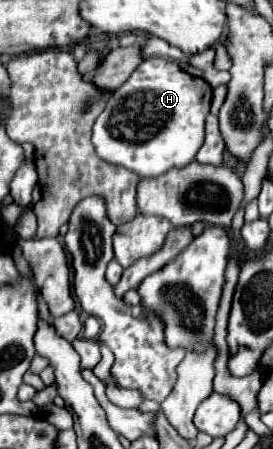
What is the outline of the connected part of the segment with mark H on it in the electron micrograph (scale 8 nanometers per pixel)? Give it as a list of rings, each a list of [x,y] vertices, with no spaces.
[[[146,58],[134,74],[114,92],[106,110],[96,118],[92,130],[92,142],[96,152],[106,162],[116,166],[124,166],[136,172],[140,178],[158,178],[160,174],[168,172],[170,168],[182,168],[190,164],[204,142],[204,122],[210,114],[210,98],[212,88],[198,76],[184,72],[178,62],[170,62],[164,58]]]

